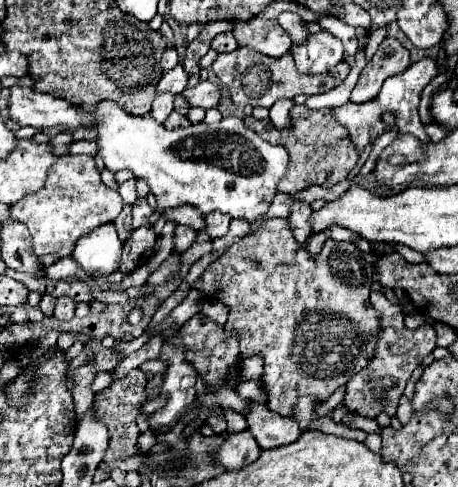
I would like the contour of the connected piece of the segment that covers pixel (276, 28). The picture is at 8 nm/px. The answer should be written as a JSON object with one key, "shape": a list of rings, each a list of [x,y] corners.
{"shape":[[[252,18],[248,22],[234,24],[234,36],[240,46],[250,46],[256,52],[262,52],[272,58],[280,58],[290,52],[290,36],[276,20]]]}

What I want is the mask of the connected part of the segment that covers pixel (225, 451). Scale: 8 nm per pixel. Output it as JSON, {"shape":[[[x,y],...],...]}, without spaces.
{"shape":[[[244,430],[242,434],[232,434],[226,436],[224,442],[212,452],[212,458],[224,468],[224,470],[238,470],[254,460],[258,460],[260,456],[260,448],[256,444],[256,440],[252,438],[252,434],[248,430]]]}

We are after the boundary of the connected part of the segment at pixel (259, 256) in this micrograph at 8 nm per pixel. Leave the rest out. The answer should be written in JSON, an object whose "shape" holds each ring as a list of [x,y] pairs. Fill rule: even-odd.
{"shape":[[[272,218],[272,220],[264,222],[264,226],[258,232],[254,232],[250,236],[244,236],[242,240],[234,242],[220,260],[210,264],[210,268],[192,284],[192,288],[202,290],[208,298],[212,298],[216,294],[216,298],[230,308],[228,322],[226,322],[226,332],[230,336],[232,334],[238,336],[242,358],[249,358],[253,355],[264,358],[264,376],[262,376],[262,380],[266,382],[266,390],[270,394],[268,396],[268,408],[272,412],[280,414],[280,416],[292,416],[292,408],[294,408],[294,404],[296,404],[296,400],[300,396],[312,394],[312,396],[318,396],[320,400],[328,398],[338,386],[346,384],[356,372],[360,372],[370,362],[370,358],[374,358],[374,350],[376,350],[376,342],[378,342],[378,332],[380,332],[378,312],[370,304],[370,282],[372,282],[374,274],[376,274],[374,262],[368,262],[366,256],[352,242],[328,242],[320,254],[310,254],[310,252],[306,252],[302,248],[302,244],[298,244],[294,240],[292,230],[286,224],[286,218]]]}

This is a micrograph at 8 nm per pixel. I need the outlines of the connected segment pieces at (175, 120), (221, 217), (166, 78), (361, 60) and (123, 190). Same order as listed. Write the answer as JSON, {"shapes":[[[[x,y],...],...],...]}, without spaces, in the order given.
{"shapes":[[[[172,112],[172,114],[166,118],[164,126],[166,126],[168,130],[174,130],[174,128],[186,128],[186,126],[190,126],[190,120],[188,120],[186,116],[178,114],[178,112]]],[[[206,214],[206,224],[208,224],[208,236],[210,238],[220,238],[228,232],[228,224],[230,224],[230,216],[226,214]]],[[[178,64],[176,68],[164,72],[162,80],[160,80],[158,86],[156,86],[156,92],[158,92],[158,94],[162,94],[162,92],[182,94],[184,88],[186,88],[186,84],[188,84],[188,74],[186,74],[186,70],[182,68],[182,64]]],[[[356,52],[356,64],[352,66],[350,74],[346,76],[346,80],[336,86],[334,90],[326,92],[326,94],[316,94],[316,96],[308,96],[304,106],[310,108],[310,110],[322,110],[322,108],[336,108],[336,106],[342,106],[348,102],[348,96],[360,76],[360,70],[366,66],[366,58],[364,58],[364,52]]],[[[128,180],[128,182],[120,184],[118,192],[120,192],[120,196],[124,198],[126,204],[134,204],[136,198],[138,198],[138,194],[136,194],[136,180]]]]}

